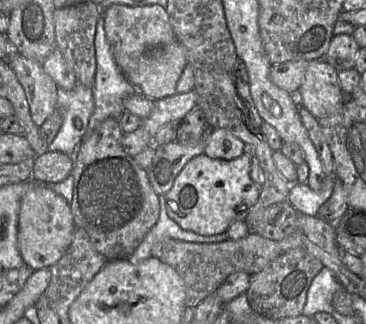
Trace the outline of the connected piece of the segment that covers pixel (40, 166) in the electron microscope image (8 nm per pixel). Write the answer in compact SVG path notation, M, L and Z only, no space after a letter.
M47 151L35 157L31 180L47 184L60 183L71 176L73 166L69 155L58 151Z

